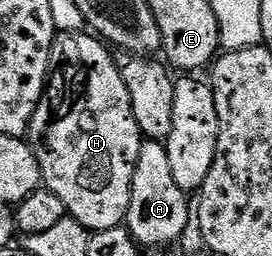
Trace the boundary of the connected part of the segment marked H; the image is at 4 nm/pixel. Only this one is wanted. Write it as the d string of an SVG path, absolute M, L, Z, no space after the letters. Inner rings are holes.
M90 33L59 34L56 47L57 58L58 55L62 58L63 71L53 72L52 86L30 118L28 132L30 148L42 170L42 182L45 190L56 193L56 197L64 201L67 216L80 221L80 225L92 233L121 227L130 208L134 170L144 136L132 113L132 97L128 97L128 85L124 85L119 60L110 56L111 48L101 38Z

